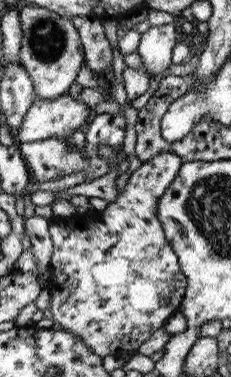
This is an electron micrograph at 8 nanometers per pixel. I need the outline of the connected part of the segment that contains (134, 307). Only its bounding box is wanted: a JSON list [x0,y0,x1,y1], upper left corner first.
[45,152,186,359]

